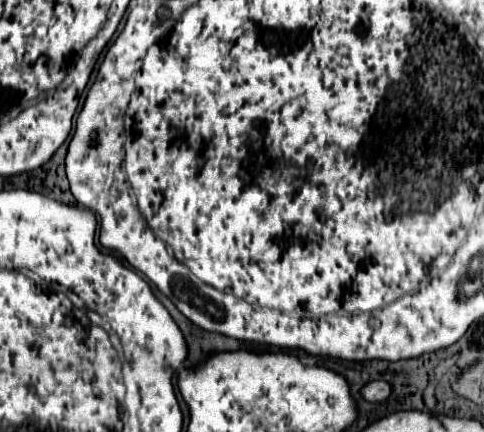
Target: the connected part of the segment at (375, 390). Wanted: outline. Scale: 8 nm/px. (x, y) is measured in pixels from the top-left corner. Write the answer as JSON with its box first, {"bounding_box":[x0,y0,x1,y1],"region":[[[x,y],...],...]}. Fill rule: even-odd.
{"bounding_box":[362,380,392,402],"region":[[[376,380],[376,382],[370,382],[362,388],[362,396],[368,400],[368,402],[382,402],[390,396],[392,392],[392,386],[384,380]]]}

